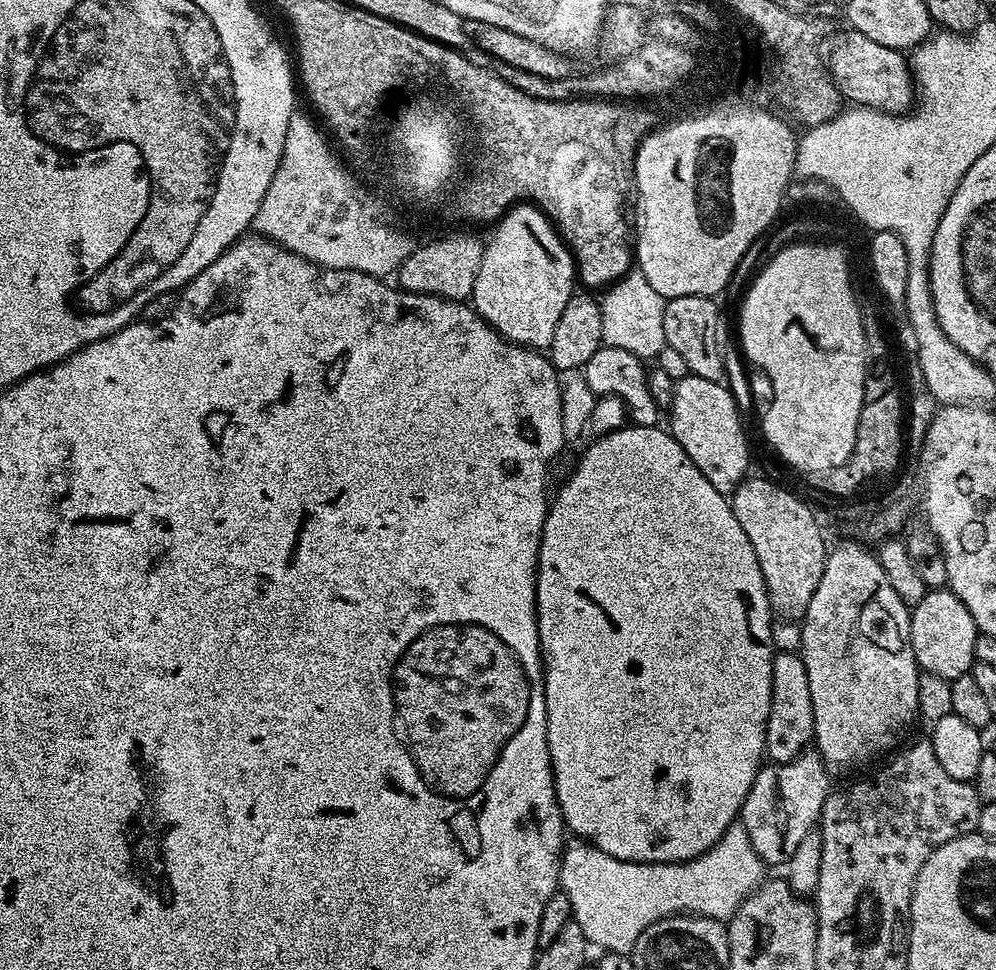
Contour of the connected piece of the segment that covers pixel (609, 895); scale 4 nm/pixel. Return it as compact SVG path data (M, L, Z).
M737 822L710 850L680 864L639 864L610 858L587 840L572 838L560 854L559 887L570 898L572 920L582 926L589 945L604 952L631 953L642 930L677 914L709 916L727 921L765 879L766 865L758 858L743 824Z

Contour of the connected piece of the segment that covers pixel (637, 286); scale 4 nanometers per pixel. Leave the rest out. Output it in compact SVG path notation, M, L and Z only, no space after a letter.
M630 270L622 279L611 285L601 299L602 310L602 342L610 348L629 350L632 354L643 360L650 360L659 357L664 347L667 347L668 337L665 334L668 310L665 297L662 297L645 276L638 270Z

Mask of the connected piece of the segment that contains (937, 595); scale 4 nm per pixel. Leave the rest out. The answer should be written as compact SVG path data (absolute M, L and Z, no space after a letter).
M947 587L929 590L911 609L910 642L914 650L916 666L921 673L937 675L949 682L969 675L976 660L974 642L978 635L970 610Z

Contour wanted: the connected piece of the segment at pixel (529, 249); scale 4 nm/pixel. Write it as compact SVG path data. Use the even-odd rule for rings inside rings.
M521 202L509 208L492 230L492 237L487 237L484 245L478 278L474 278L471 307L509 344L521 344L524 348L537 350L551 349L558 318L562 318L562 310L566 310L566 302L570 302L574 294L572 280L574 284L577 279L574 257L556 225L531 202Z

